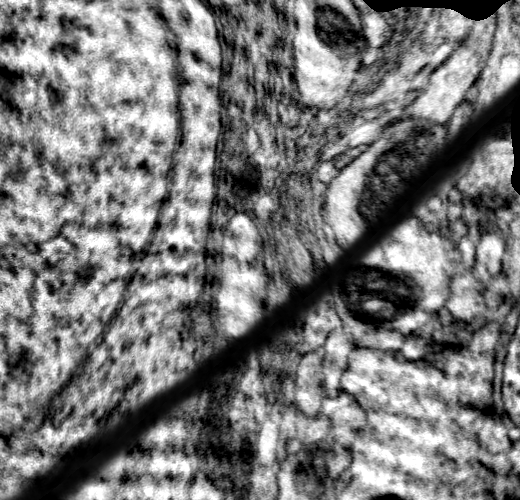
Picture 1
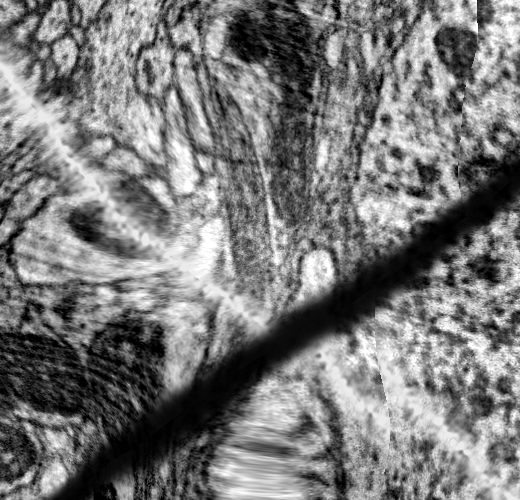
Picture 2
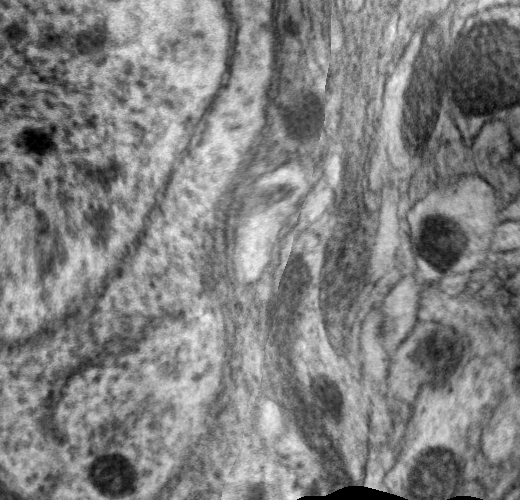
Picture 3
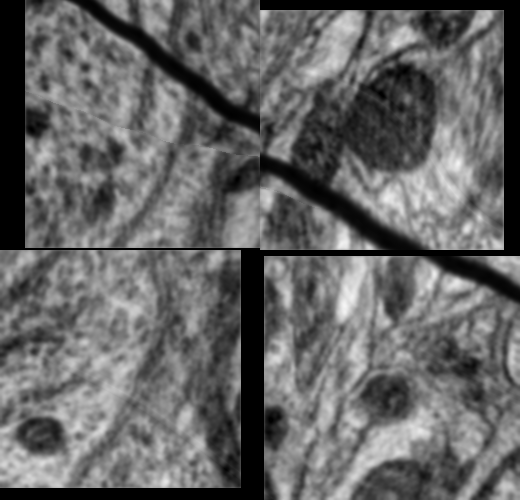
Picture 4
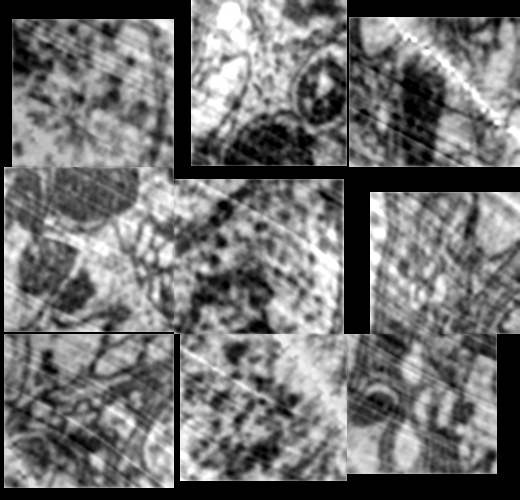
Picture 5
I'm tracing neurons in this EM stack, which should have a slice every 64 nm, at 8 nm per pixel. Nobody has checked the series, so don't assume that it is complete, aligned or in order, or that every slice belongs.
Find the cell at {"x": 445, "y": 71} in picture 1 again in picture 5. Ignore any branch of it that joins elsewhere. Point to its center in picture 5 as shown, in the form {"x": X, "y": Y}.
{"x": 202, "y": 115}

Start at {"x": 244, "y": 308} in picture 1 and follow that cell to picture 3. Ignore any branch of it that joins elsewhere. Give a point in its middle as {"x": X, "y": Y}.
{"x": 273, "y": 203}

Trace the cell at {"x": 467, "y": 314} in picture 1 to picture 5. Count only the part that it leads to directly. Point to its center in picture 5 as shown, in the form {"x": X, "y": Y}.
{"x": 121, "y": 358}

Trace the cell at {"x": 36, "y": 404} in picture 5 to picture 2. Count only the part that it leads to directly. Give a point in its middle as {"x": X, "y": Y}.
{"x": 126, "y": 159}

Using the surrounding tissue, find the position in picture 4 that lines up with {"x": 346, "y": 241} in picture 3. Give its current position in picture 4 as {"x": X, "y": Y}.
{"x": 314, "y": 267}

